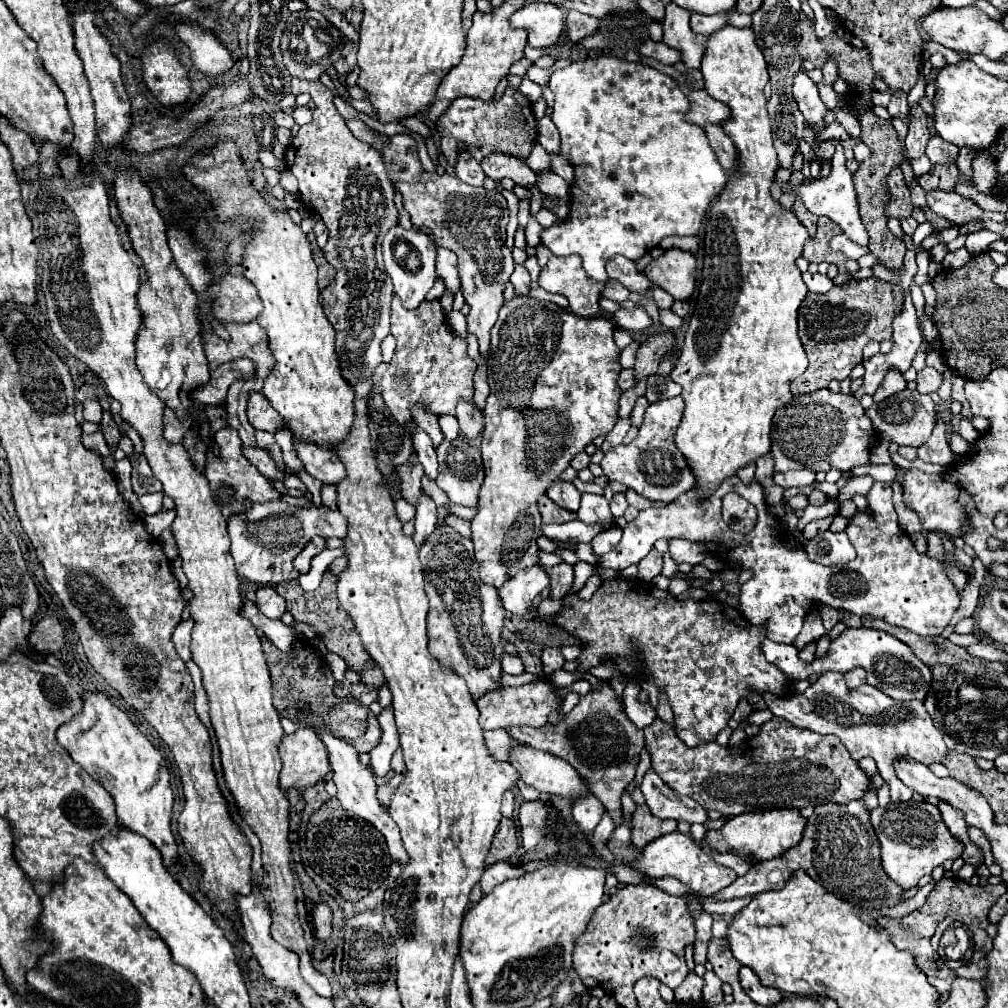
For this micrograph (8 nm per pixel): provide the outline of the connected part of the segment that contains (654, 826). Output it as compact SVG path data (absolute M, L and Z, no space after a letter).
M646 805L638 807L634 817L632 817L632 841L638 849L644 849L650 841L676 831L676 821L674 819L656 819Z

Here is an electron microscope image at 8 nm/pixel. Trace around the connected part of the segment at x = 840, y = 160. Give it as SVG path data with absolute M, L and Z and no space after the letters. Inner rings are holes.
M830 139L830 143L836 147L836 153L834 153L834 169L832 173L826 177L826 179L816 179L808 185L798 185L794 187L794 193L796 197L800 197L806 205L806 209L814 215L826 215L828 219L832 219L834 223L838 223L842 227L842 231L858 245L866 247L868 245L868 231L860 219L860 211L858 211L858 199L856 199L856 191L854 191L854 185L852 185L852 173L846 169L846 159L844 159L844 149L842 149L842 143L840 139Z

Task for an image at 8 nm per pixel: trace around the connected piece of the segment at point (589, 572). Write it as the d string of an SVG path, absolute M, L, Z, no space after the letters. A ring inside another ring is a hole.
M579 561L573 566L573 569L574 583L572 589L570 589L568 593L577 593L581 588L583 588L587 580L593 575L594 566Z

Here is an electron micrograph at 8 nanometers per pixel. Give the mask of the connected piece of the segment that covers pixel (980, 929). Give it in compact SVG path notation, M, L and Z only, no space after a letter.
M944 877L944 879L940 879L940 881L934 885L934 889L930 891L926 903L924 903L920 909L912 911L910 915L902 917L902 919L888 919L888 917L878 915L878 921L880 921L882 927L888 927L890 935L892 935L892 943L896 943L896 947L906 949L906 951L910 951L910 953L914 955L914 959L916 959L920 971L926 973L928 981L936 987L936 991L938 991L938 993L948 993L948 991L950 991L950 985L952 985L952 981L958 977L958 973L956 973L954 969L950 969L950 967L942 961L942 957L934 951L934 947L932 947L932 943L930 943L930 939L932 939L932 935L934 935L938 923L944 921L944 919L948 919L948 917L950 917L950 919L972 919L972 923L968 925L968 929L970 929L972 935L974 935L974 937L972 937L972 939L974 939L974 957L968 961L968 965L970 965L972 961L980 961L980 959L984 959L986 953L992 949L992 939L990 939L988 933L986 933L988 909L990 909L990 905L992 905L1002 893L1006 893L1006 885L1004 885L1004 883L998 883L998 885L970 885L970 883L966 883L966 881L958 879L958 877Z

